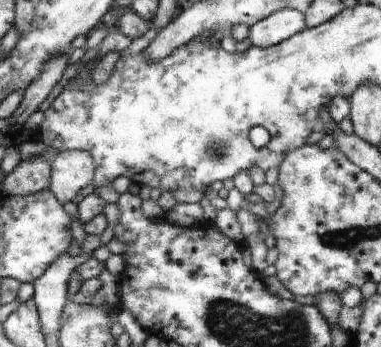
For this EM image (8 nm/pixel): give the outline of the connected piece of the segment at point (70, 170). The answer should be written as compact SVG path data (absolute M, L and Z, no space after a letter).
M81 150L60 151L51 162L51 178L48 189L60 202L74 200L77 192L96 177L96 164L89 152Z

